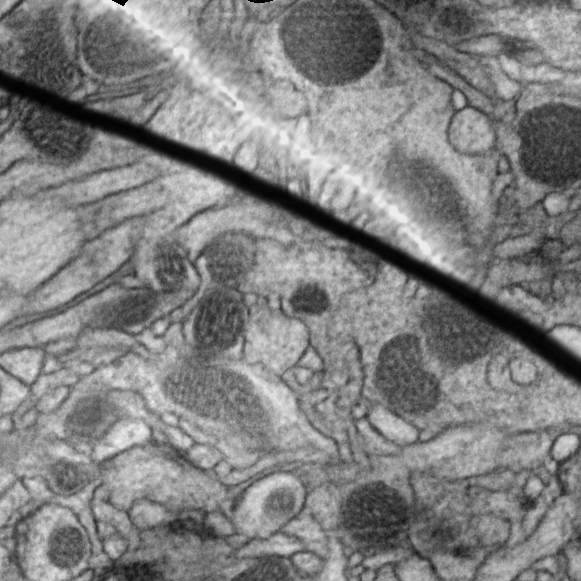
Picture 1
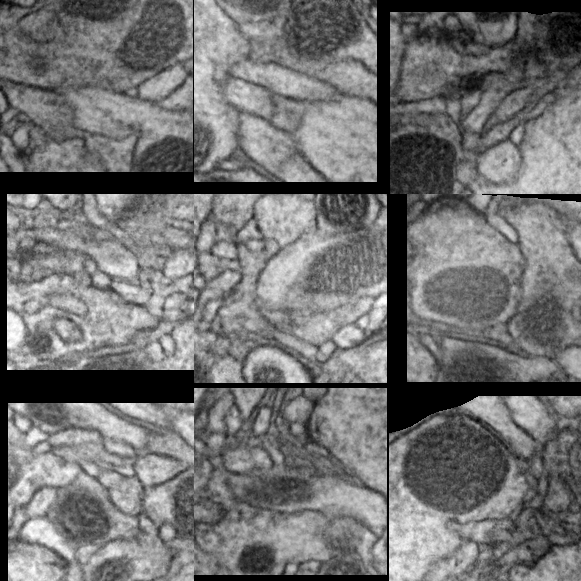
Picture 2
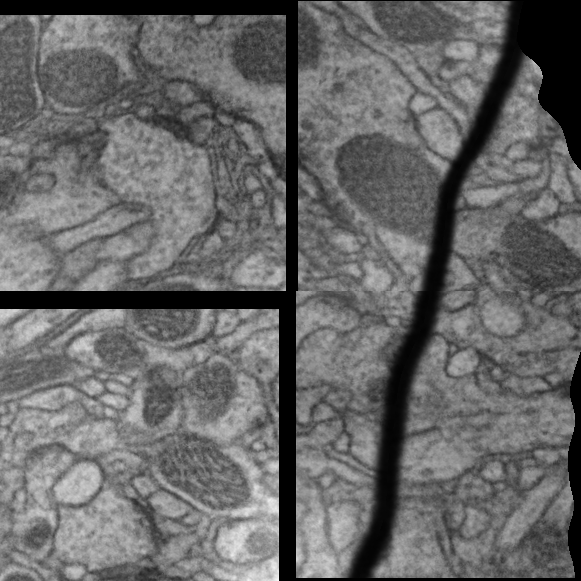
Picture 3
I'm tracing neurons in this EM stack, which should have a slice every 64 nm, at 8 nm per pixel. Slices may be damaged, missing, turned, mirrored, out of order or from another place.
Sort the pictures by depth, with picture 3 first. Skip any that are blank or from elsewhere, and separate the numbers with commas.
3, 1, 2

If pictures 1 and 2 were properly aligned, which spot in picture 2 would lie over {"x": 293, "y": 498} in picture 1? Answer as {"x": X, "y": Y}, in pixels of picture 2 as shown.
{"x": 254, "y": 369}

